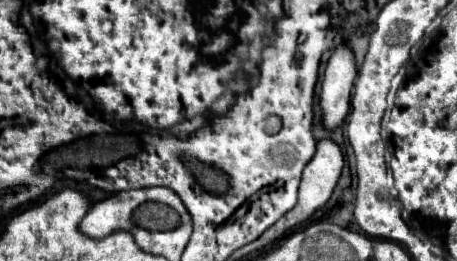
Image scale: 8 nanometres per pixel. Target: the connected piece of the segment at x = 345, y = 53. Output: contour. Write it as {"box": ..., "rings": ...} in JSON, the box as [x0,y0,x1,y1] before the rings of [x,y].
{"box":[320,47,356,131],"rings":[[[340,47],[328,61],[322,91],[320,91],[320,109],[322,109],[322,127],[334,131],[344,123],[344,117],[350,109],[352,83],[356,79],[354,55],[348,47]]]}

